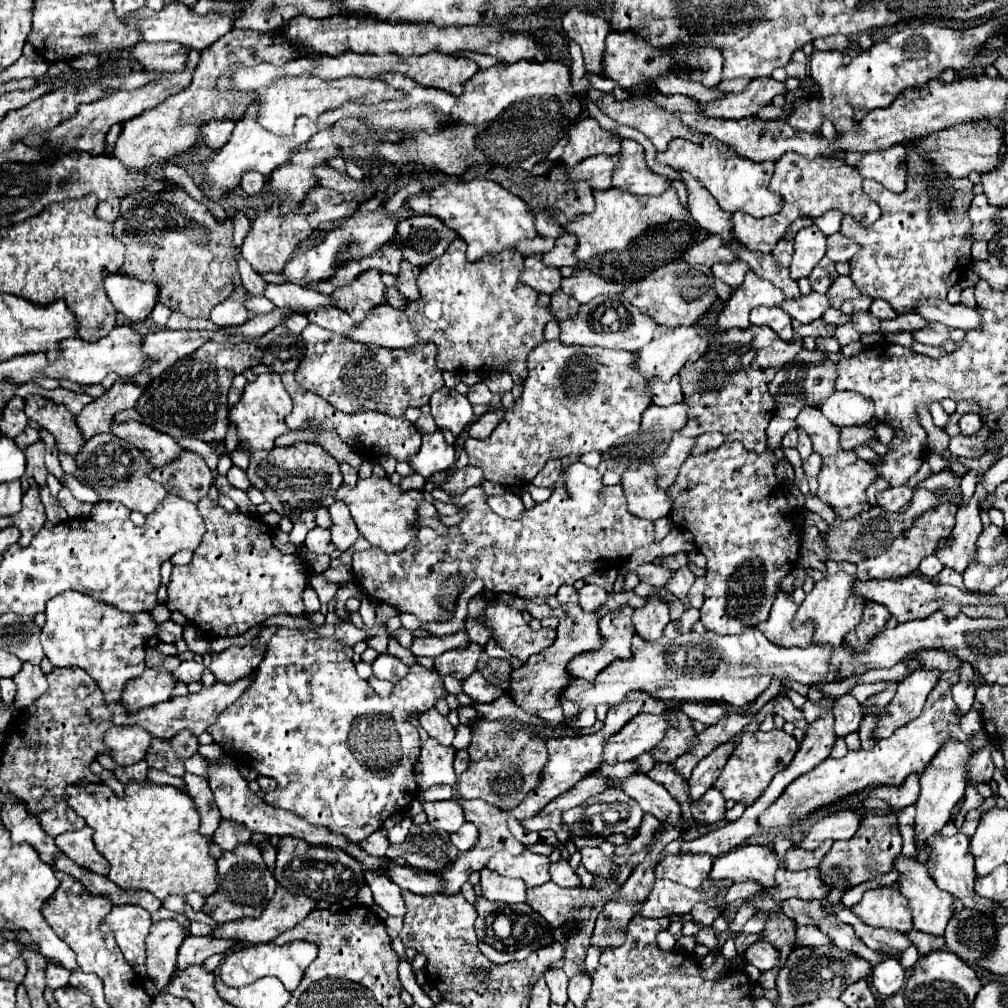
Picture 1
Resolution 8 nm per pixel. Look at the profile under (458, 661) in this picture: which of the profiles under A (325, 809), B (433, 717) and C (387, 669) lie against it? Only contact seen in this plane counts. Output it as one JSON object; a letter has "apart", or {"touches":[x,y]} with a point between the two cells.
{"A":{"touches":[438,671]},"B":"apart","C":"apart"}

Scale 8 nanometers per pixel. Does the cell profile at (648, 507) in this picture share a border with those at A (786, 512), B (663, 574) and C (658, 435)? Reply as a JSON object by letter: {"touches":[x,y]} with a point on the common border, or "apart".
{"A":{"touches":[671,501]},"B":"apart","C":{"touches":[637,468]}}

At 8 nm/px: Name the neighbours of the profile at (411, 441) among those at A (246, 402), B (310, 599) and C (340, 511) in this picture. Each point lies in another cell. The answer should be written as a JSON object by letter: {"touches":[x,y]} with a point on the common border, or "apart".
{"A":{"touches":[289,399]},"B":"apart","C":"apart"}

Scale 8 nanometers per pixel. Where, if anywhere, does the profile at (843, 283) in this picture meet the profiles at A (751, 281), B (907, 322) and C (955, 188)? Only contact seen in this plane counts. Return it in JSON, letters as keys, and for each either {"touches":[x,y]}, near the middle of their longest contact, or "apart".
{"A":"apart","B":"apart","C":{"touches":[855,285]}}

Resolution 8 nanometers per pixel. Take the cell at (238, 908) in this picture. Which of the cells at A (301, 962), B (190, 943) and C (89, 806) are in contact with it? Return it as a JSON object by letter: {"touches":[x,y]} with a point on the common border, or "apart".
{"A":"apart","B":"apart","C":{"touches":[215,880]}}

